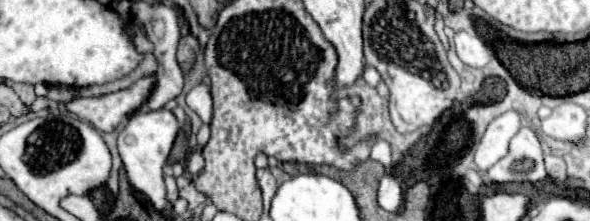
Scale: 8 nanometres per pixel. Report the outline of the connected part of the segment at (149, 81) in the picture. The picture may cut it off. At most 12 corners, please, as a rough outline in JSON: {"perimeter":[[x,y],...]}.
{"perimeter":[[155,76],[101,98],[77,98],[67,110],[113,132],[153,92]]}

